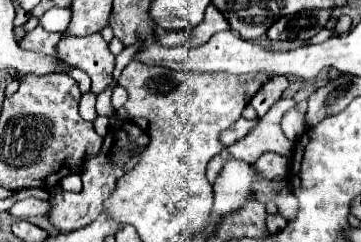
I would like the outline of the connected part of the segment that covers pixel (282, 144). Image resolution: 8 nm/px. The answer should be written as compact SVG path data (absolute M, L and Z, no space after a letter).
M279 99L271 107L271 111L259 119L257 127L249 135L245 135L243 139L225 147L219 155L215 155L207 165L209 183L213 185L213 179L217 179L221 167L225 167L229 159L243 159L245 163L255 163L267 151L291 157L293 143L281 131L281 119L289 109L293 109L293 105L295 105L293 99Z

